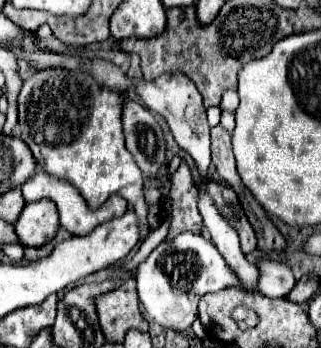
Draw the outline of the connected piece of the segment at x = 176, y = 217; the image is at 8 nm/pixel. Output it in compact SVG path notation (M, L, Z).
M183 159L179 169L171 177L169 201L165 205L165 217L169 217L169 233L165 241L175 239L179 233L201 233L203 219L198 214L199 183L193 181L191 169Z

